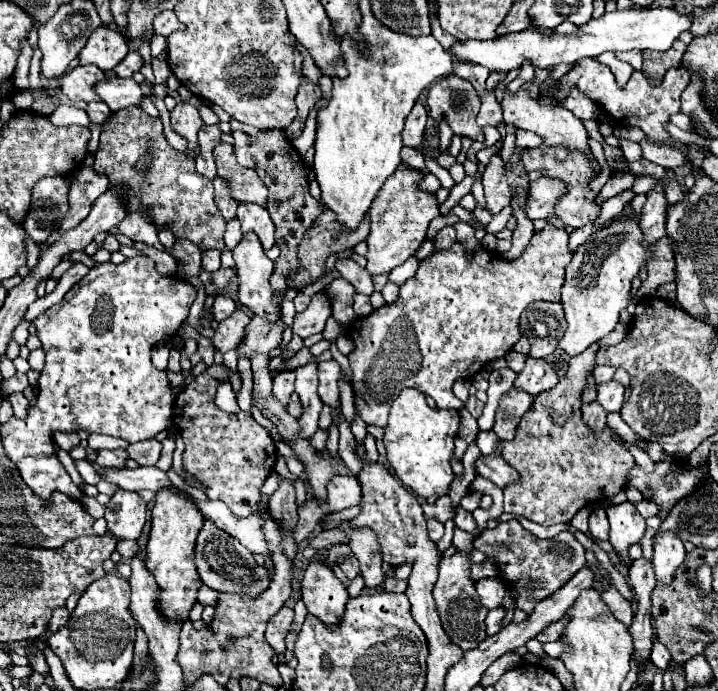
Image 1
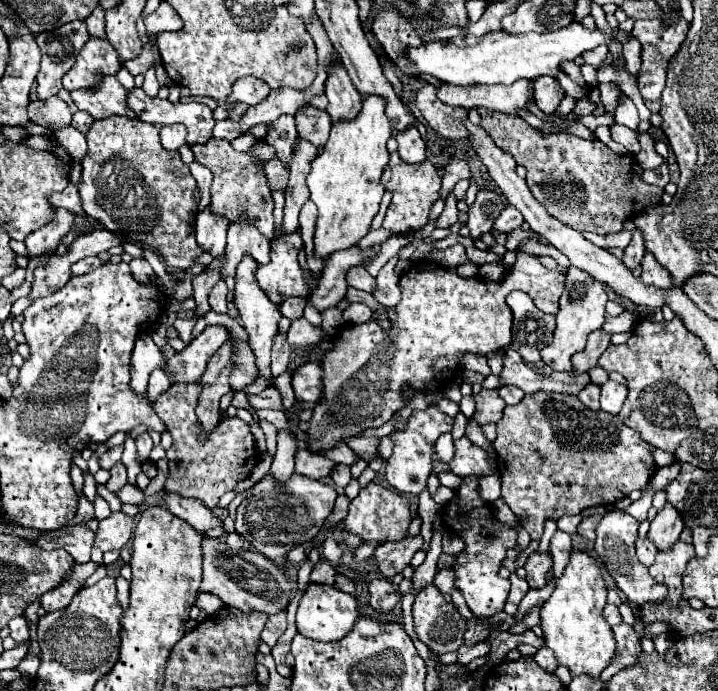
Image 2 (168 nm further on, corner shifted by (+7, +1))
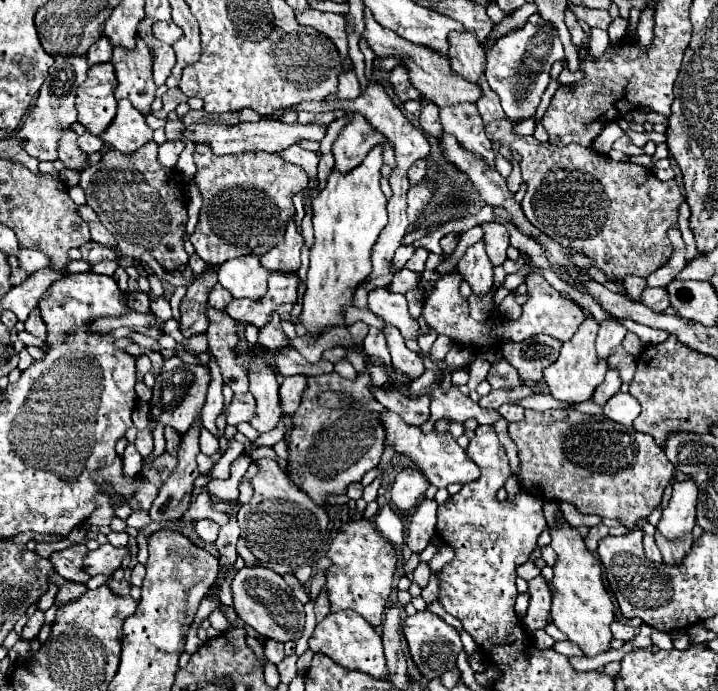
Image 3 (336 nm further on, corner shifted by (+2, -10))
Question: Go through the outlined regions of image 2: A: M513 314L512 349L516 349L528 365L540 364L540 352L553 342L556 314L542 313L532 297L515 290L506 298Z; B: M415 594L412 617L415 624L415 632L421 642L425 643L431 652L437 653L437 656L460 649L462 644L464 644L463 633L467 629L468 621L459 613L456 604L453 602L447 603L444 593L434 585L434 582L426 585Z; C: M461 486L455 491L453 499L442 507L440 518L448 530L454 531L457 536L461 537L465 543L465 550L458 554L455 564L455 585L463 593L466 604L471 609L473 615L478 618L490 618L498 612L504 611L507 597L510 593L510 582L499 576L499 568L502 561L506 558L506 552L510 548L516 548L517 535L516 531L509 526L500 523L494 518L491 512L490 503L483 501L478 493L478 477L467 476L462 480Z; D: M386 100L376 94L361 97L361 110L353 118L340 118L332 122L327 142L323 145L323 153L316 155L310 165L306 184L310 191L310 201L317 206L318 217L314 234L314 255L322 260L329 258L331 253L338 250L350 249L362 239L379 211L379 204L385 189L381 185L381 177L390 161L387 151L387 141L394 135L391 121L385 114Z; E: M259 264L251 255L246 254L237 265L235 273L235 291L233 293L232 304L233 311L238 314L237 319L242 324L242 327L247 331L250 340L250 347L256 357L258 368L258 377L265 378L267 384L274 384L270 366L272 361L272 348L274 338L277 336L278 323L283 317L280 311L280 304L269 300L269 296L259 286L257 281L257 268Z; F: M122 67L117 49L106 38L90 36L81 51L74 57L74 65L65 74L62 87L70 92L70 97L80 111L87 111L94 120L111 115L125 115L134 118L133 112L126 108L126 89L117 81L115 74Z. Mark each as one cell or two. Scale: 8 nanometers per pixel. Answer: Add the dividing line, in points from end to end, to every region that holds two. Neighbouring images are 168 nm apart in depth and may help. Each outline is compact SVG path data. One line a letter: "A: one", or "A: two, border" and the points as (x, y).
A: one
B: one
C: one
D: one
E: one
F: two, border (114, 76), (102, 73), (92, 85), (74, 88), (70, 92)

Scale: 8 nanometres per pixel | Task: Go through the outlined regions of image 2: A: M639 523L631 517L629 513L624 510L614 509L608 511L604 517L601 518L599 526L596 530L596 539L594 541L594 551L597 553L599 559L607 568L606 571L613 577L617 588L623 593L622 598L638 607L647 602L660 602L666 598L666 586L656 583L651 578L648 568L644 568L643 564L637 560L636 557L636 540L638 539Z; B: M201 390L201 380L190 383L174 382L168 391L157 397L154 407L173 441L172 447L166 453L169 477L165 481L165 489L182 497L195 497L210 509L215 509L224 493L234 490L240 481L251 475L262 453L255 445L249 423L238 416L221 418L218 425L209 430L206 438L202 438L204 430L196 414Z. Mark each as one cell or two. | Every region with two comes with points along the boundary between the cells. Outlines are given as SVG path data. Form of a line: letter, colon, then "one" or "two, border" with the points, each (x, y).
A: one
B: one

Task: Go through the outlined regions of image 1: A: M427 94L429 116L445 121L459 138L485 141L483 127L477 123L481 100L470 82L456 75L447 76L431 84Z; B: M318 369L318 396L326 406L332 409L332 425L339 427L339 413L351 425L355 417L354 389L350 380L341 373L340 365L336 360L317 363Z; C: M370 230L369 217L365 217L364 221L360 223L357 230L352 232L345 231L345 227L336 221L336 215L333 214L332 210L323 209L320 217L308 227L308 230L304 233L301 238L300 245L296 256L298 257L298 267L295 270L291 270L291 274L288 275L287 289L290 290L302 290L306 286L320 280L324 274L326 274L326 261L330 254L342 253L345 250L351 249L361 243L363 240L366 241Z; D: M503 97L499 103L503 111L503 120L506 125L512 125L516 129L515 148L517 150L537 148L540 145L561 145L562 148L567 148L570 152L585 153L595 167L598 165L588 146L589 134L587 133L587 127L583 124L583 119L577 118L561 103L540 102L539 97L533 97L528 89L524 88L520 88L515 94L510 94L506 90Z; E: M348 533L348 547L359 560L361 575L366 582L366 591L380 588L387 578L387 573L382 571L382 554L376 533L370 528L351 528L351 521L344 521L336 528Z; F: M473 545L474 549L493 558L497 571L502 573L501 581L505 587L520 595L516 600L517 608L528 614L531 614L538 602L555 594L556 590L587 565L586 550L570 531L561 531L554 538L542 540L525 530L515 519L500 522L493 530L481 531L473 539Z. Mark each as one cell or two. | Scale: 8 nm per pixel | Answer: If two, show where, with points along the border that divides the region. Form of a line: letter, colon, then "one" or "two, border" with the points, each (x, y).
A: one
B: two, border (341, 373), (337, 379), (340, 402), (339, 410), (341, 412)
C: one
D: two, border (516, 129), (534, 131), (542, 139), (543, 144)
E: one
F: one

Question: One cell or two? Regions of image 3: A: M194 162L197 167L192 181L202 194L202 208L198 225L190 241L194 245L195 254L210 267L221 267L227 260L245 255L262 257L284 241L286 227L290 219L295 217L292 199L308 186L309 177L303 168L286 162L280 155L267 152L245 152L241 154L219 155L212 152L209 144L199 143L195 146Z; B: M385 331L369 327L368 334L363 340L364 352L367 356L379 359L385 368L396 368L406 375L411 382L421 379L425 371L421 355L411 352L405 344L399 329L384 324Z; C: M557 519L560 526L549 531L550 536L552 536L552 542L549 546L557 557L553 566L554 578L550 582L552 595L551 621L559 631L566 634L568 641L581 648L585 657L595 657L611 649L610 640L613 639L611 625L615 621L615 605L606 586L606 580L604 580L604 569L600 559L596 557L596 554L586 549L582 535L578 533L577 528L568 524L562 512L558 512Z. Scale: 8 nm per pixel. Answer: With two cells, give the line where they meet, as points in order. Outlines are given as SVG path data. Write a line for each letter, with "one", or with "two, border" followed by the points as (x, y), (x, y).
A: one
B: two, border (383, 332), (388, 349), (392, 365)
C: one

